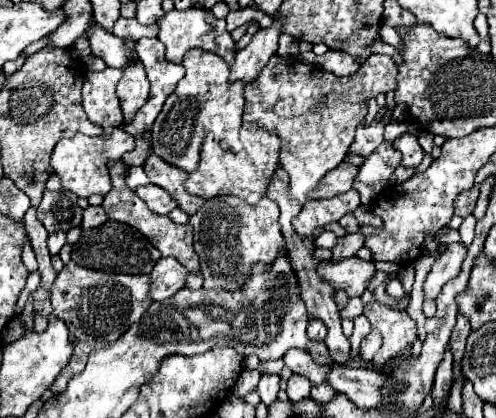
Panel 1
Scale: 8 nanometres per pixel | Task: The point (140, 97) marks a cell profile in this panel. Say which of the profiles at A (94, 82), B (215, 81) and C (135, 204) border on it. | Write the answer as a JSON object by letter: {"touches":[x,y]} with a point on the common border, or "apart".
{"A":{"touches":[119,98]},"B":"apart","C":"apart"}

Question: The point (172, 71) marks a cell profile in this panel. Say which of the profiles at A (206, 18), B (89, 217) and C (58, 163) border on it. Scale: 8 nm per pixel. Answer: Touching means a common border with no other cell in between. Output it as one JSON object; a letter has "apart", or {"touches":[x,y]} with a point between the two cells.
{"A":{"touches":[165,52]},"B":"apart","C":{"touches":[127,132]}}

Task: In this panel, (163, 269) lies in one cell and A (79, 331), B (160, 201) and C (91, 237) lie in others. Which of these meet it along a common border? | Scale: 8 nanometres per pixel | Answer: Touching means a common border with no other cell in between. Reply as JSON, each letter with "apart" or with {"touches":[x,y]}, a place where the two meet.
{"A":{"touches":[150,287]},"B":"apart","C":{"touches":[154,264]}}

